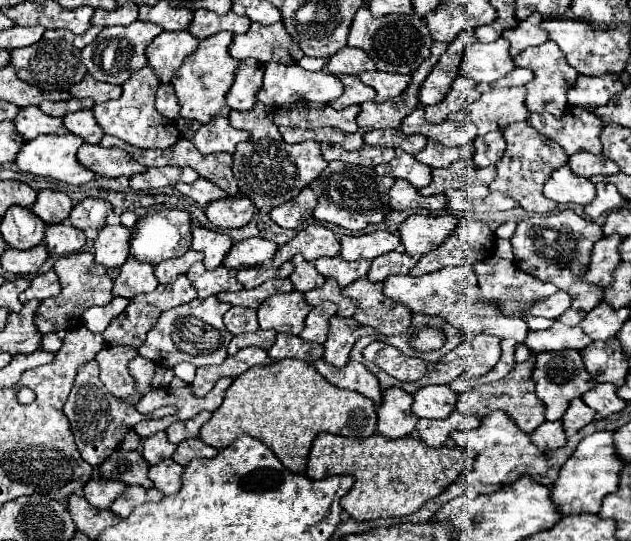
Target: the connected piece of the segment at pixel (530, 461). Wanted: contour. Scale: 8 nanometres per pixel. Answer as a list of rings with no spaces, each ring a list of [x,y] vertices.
[[[492,411],[482,419],[482,425],[474,431],[454,431],[450,435],[456,445],[470,449],[474,453],[474,469],[472,479],[492,485],[510,485],[520,475],[542,475],[548,471],[546,455],[536,449],[530,435],[520,431],[504,411]]]

